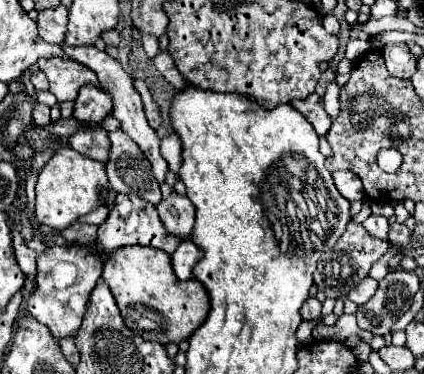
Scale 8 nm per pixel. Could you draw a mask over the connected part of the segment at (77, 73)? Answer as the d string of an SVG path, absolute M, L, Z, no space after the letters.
M40 59L38 67L48 75L50 91L56 95L56 99L62 101L74 101L78 95L78 89L86 83L98 83L98 77L94 71L90 71L86 65L74 61L74 59Z

